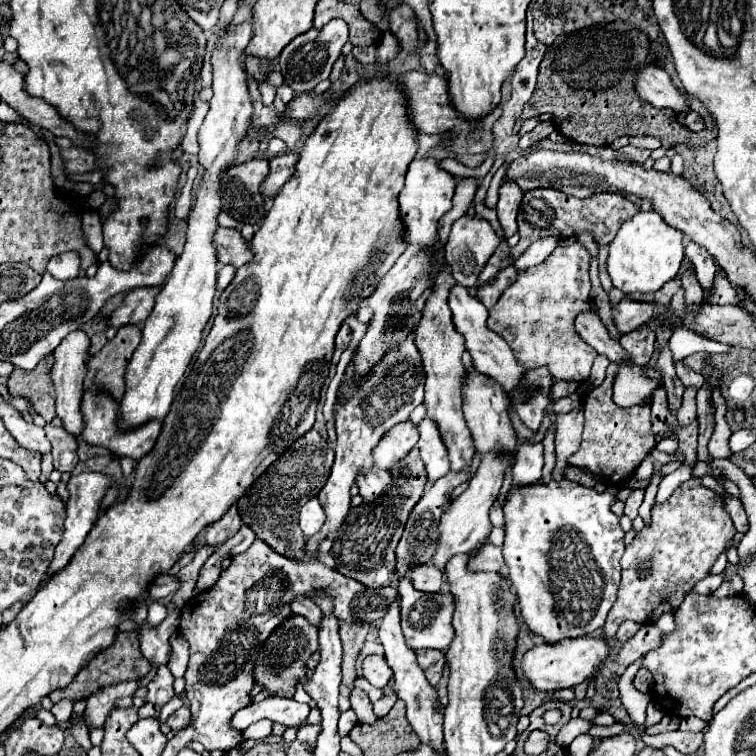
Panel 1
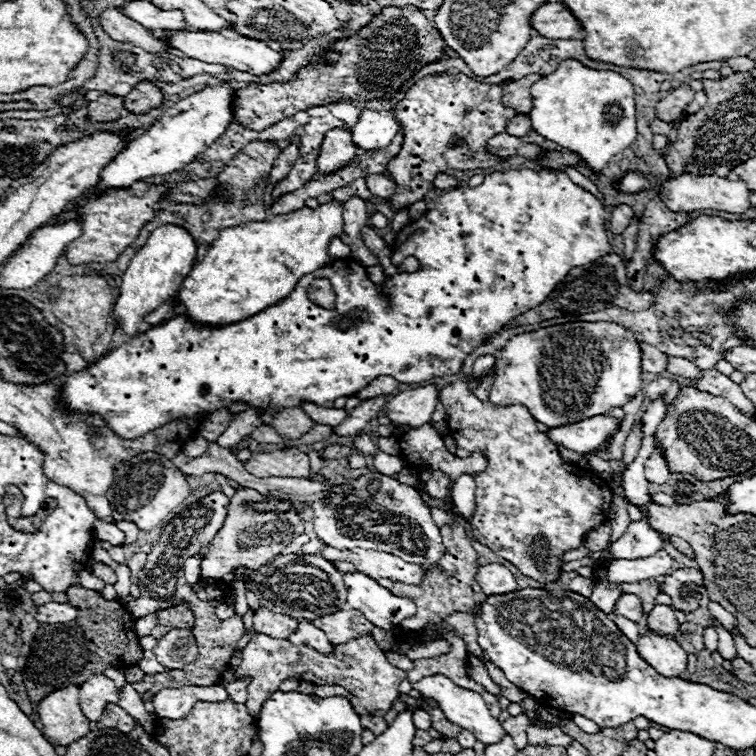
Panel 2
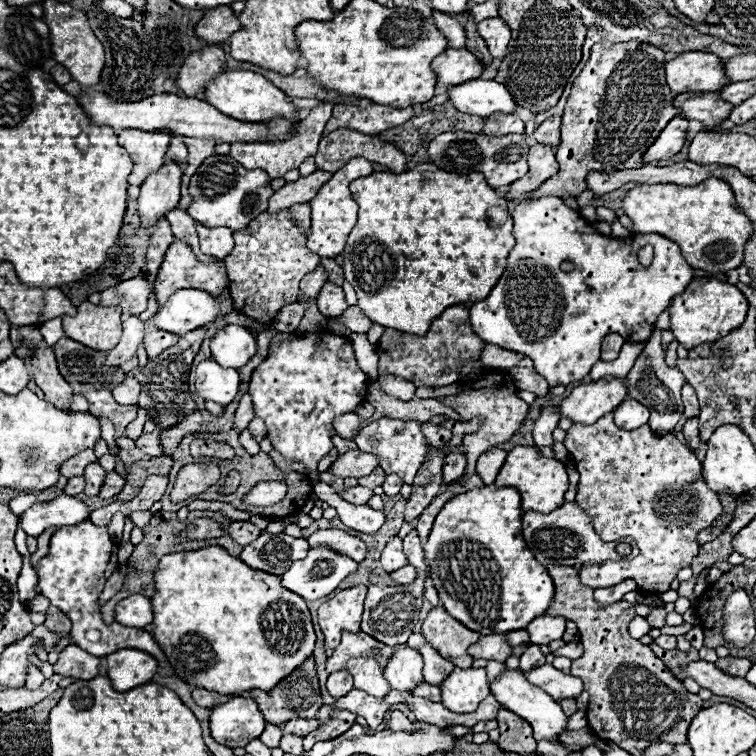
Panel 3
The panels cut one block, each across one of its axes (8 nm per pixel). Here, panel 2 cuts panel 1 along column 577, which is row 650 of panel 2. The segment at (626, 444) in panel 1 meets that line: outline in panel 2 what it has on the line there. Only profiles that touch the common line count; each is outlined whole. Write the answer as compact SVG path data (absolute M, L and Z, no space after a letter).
M448 634L444 636L444 640L448 640L452 644L452 652L450 654L444 654L444 656L436 656L436 658L426 658L426 660L414 660L414 668L408 672L408 680L410 682L416 682L418 678L424 678L424 676L430 676L430 674L444 674L448 676L454 684L462 686L462 688L468 688L468 690L476 690L488 704L488 710L490 714L494 714L496 718L500 716L500 704L496 700L494 694L488 694L480 684L476 684L468 672L466 672L466 660L468 660L468 652L466 652L466 644L454 636L454 634Z

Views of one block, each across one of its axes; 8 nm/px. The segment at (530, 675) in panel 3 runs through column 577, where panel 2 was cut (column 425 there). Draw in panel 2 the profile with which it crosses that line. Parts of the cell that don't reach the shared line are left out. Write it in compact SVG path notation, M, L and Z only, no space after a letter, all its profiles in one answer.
M442 674L426 676L426 678L418 680L418 682L412 682L412 688L418 690L424 698L434 700L434 702L442 708L444 716L446 716L450 722L462 726L464 730L470 730L470 732L472 732L478 740L482 740L484 744L494 744L494 742L498 742L498 740L506 734L504 728L500 726L498 718L492 718L492 716L490 716L490 712L488 712L488 708L486 708L486 702L482 700L482 696L480 696L478 692L460 688L460 686L456 686L450 678L446 678L446 676L442 676Z

